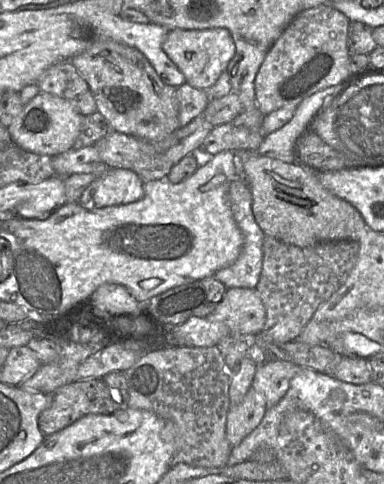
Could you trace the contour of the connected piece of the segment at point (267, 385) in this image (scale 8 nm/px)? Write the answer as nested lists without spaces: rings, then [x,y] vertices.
[[[268,360],[259,365],[251,388],[260,393],[268,407],[276,405],[286,394],[292,378],[299,370],[292,362]]]

